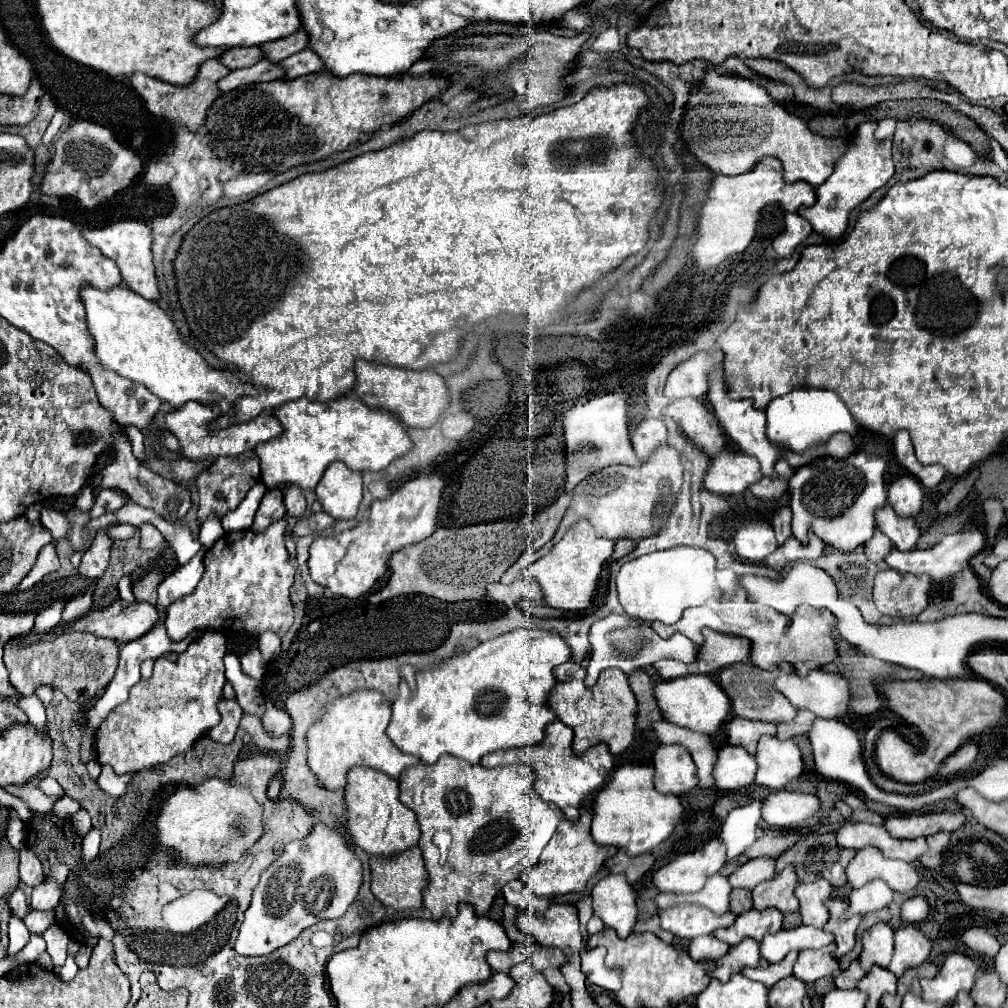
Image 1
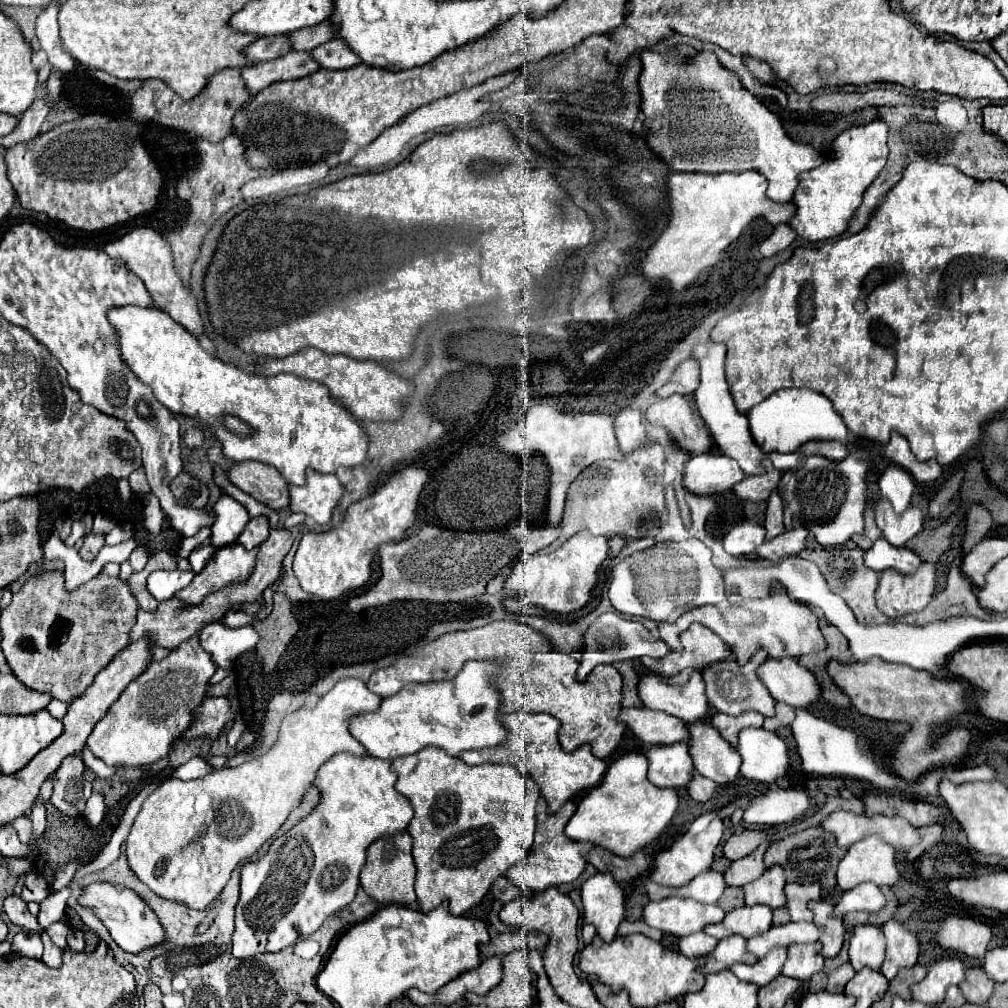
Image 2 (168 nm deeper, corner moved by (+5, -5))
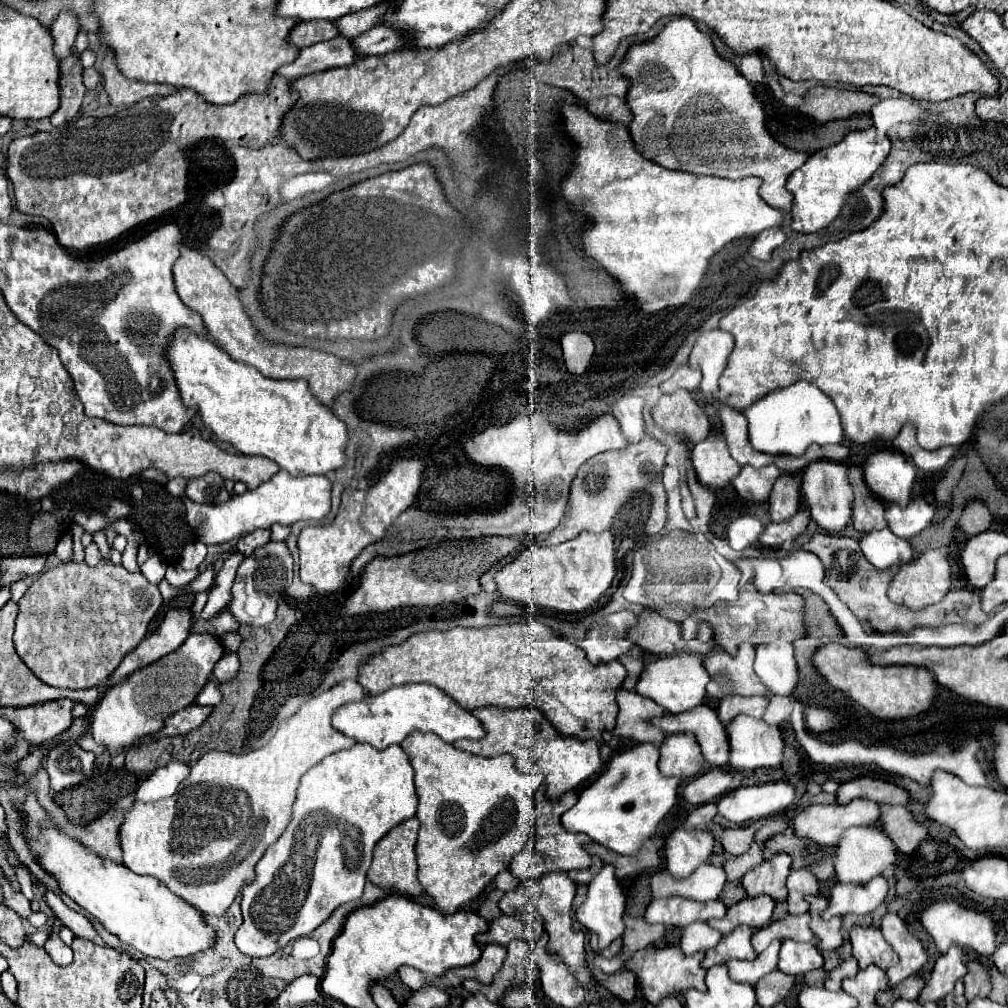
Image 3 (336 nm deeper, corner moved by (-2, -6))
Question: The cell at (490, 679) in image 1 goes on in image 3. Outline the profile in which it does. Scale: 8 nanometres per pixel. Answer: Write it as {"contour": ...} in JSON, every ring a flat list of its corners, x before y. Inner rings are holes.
{"contour":[[404,684,390,688,380,696,368,696,364,702,354,702,336,710,332,726,342,734,356,738,356,742,366,742,376,750,386,750,392,744,402,744,412,732,436,734,444,742,454,744,456,740,480,740,484,738,482,722,458,702,454,702,446,692,432,684]]}

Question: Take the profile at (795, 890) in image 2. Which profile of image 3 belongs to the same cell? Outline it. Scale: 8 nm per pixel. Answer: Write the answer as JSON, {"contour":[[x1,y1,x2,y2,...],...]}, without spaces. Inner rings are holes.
{"contour":[[792,870,788,876,788,912,804,914,808,912,806,896,818,894,818,880,808,874,808,870]]}

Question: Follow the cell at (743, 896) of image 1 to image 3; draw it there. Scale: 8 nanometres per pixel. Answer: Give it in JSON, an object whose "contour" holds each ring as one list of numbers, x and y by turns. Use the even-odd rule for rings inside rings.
{"contour":[[728,882,728,884,724,886,724,892,722,892,720,900,722,900,726,906,732,906,732,904,744,900,744,896,748,896,748,894,746,894,742,882,732,882,732,884]]}

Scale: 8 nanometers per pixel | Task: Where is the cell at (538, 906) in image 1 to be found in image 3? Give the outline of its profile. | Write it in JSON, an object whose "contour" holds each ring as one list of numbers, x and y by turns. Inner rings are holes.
{"contour":[[506,870,506,872,502,872,500,876,496,876,494,884,496,884,498,890,502,890,502,892,510,892,510,890,516,890,516,888,518,888,520,880,518,880,516,876,512,876,512,874]]}

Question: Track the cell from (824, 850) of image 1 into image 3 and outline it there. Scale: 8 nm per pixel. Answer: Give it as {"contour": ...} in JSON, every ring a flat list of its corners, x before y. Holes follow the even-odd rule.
{"contour":[[792,828,774,834,764,848,764,858,770,860,776,854,792,856,792,870,808,870,818,880,830,880,836,876,834,852,836,846,822,846,810,838,800,838]]}

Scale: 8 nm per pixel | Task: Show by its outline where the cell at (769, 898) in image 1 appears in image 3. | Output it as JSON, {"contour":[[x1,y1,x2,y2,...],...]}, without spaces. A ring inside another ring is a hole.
{"contour":[[778,854,772,860,766,860,764,866,758,866,756,870,750,870,744,878,742,884,748,892,748,896,772,896,774,900,786,900,788,890,786,890,786,878,790,874,790,862,788,854]]}

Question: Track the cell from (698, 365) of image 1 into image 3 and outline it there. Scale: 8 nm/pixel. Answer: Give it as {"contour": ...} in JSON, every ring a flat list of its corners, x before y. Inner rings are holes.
{"contour":[[682,366,674,372,674,376,670,380,666,380,660,388,664,394,672,394,676,392,678,388,684,388,684,390,696,390,700,386,700,380,702,380,702,374,698,368,690,368,690,366]]}

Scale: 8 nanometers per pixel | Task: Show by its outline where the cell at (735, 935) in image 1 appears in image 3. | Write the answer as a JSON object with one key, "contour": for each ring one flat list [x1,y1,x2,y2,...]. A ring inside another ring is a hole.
{"contour":[[756,896,756,898,744,898,742,902,728,908,728,914,720,920,708,922,712,928,720,930,722,934,730,934,736,926,746,924,752,930,764,928,772,922,772,912,776,908,776,902,768,896]]}

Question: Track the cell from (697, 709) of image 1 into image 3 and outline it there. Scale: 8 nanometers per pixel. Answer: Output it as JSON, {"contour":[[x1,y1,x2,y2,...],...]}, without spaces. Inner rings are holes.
{"contour":[[660,658,644,668,636,684,636,692,664,706,666,712,680,714,704,704,708,682,710,682,710,676,702,666,702,658]]}

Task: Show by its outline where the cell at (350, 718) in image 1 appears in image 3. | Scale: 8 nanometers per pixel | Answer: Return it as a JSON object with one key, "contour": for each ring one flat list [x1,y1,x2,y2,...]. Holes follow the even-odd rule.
{"contour":[[342,680,340,684,326,690,324,694,310,698,296,714,280,722,278,732,266,746,240,756,212,750,192,766,190,776,180,784,178,792,172,798,156,804,134,802,132,808,126,812,124,824,120,826,124,866,128,866,136,874,144,874,160,880,164,886,168,886,172,894,180,896,202,914,222,916,232,904,232,900,236,898,236,894,240,892,242,884,246,880,252,880,254,864,262,858,266,848,272,846,288,826,290,812,292,812,290,808,292,808,300,778,312,766,316,766,322,758,338,750,352,748,356,744,354,738,348,738,336,728,332,728,334,712,340,706,350,702,360,702,366,696,368,696,368,690,364,690,360,682]]}

